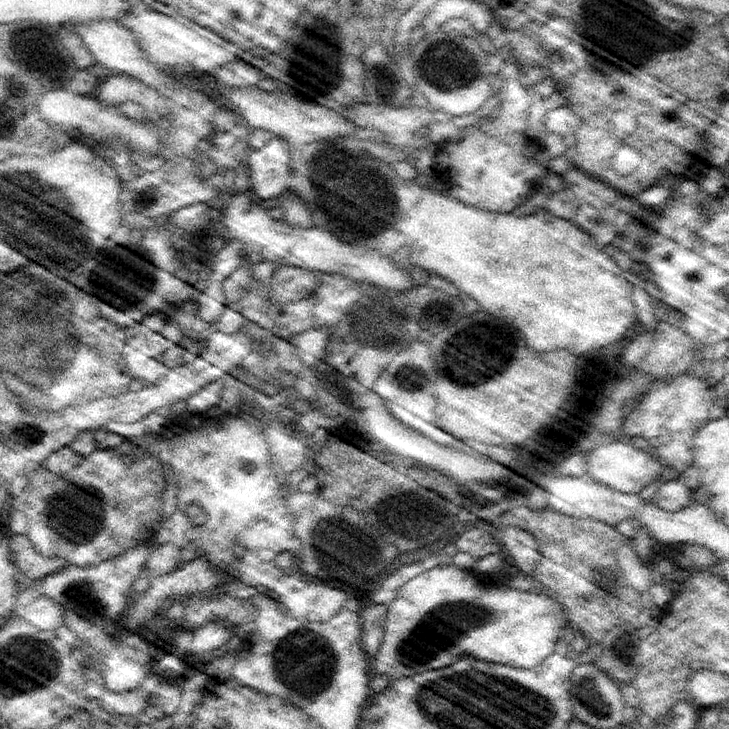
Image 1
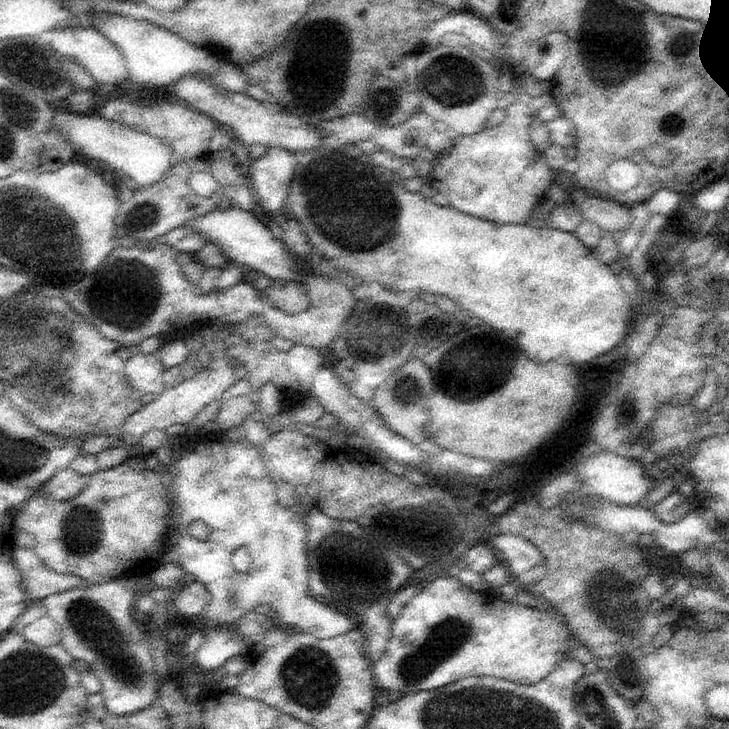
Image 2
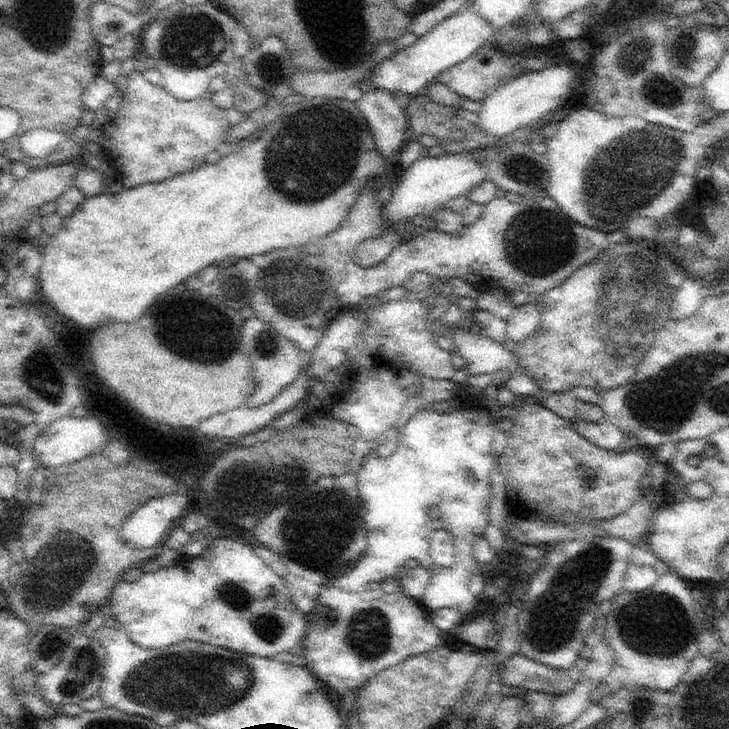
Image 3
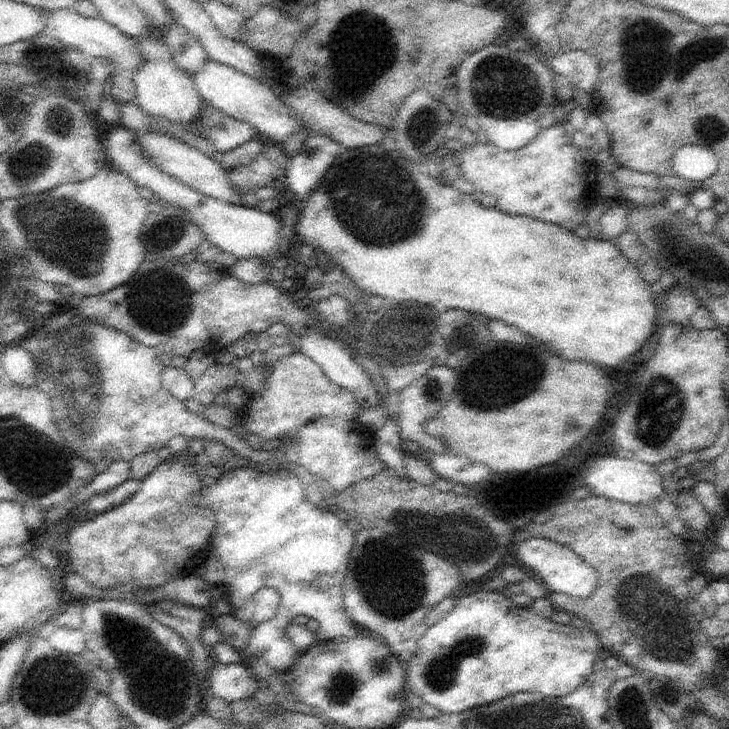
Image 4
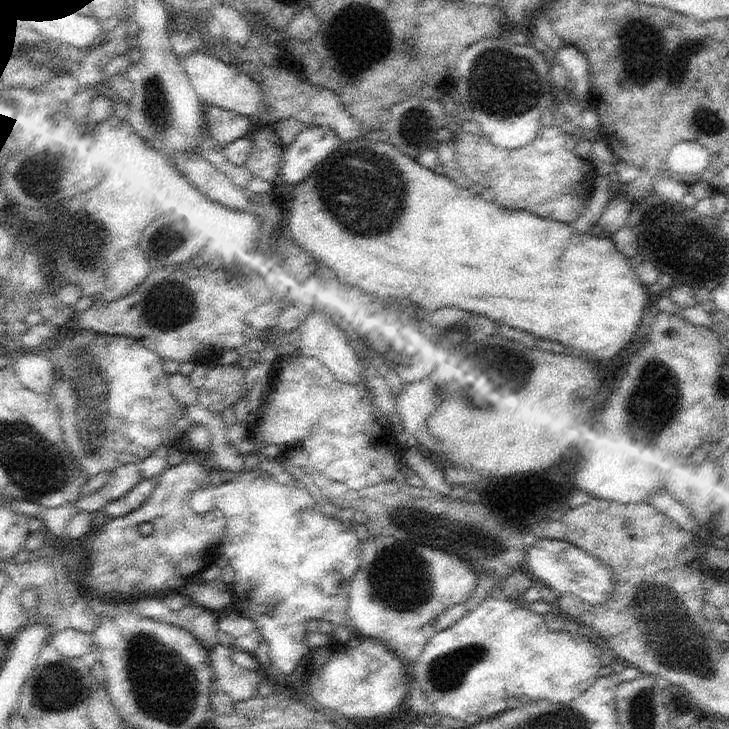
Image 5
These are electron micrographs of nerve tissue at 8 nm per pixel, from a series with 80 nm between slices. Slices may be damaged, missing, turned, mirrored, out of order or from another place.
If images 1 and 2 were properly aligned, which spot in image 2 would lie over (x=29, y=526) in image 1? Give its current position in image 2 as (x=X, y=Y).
(x=30, y=545)

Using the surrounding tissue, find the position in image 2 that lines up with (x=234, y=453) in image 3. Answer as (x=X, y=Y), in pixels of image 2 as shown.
(x=439, y=492)

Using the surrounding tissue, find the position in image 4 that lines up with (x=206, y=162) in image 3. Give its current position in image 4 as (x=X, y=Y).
(x=487, y=210)

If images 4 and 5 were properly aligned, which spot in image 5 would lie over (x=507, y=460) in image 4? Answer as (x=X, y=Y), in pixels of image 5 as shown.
(x=514, y=463)

